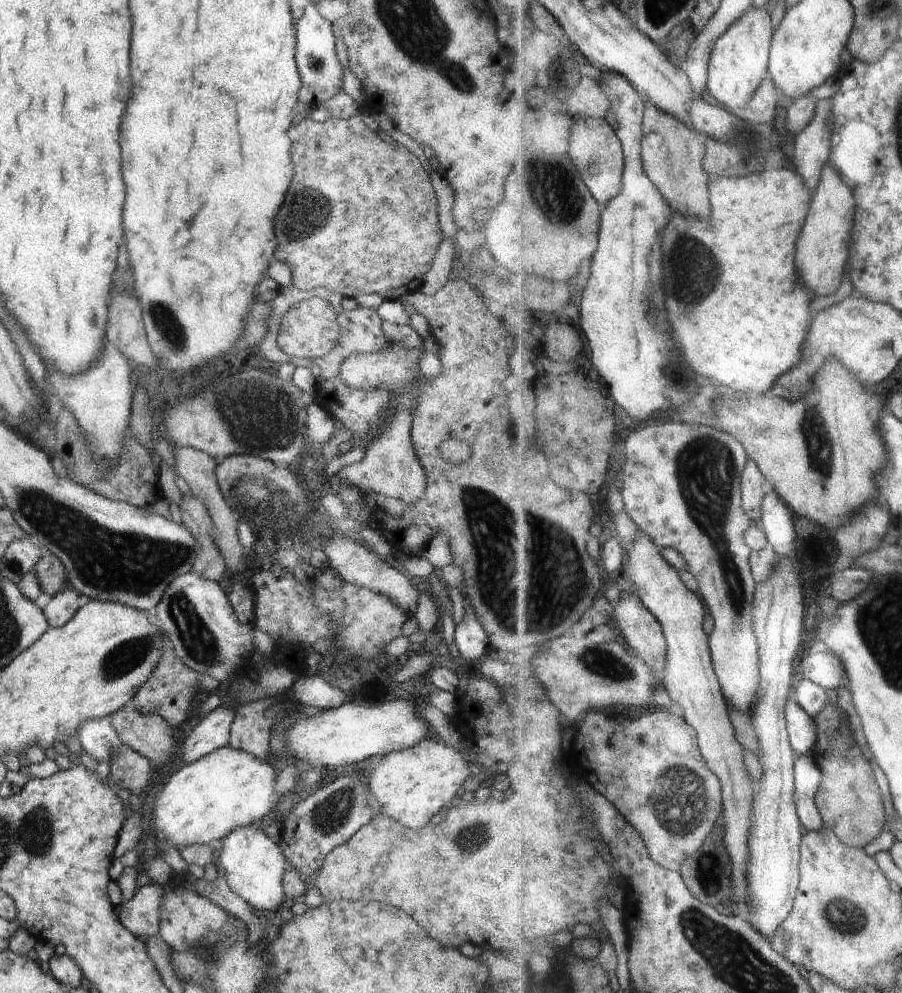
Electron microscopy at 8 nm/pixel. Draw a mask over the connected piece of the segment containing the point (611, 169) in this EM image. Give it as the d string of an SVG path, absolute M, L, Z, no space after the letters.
M577 115L573 118L571 142L567 154L578 166L584 182L588 184L598 202L601 202L602 207L605 208L610 206L610 202L614 198L618 198L622 194L622 188L624 188L625 147L618 136L618 130L612 128L608 120L586 115Z

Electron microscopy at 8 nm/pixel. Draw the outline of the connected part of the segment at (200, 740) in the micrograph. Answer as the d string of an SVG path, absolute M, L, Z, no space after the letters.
M221 705L198 719L198 724L179 748L179 757L184 762L200 760L229 743L229 728L236 716L236 705Z

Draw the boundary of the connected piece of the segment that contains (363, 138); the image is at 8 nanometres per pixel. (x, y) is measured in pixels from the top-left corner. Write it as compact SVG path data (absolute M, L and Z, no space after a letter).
M310 114L298 122L298 126L290 128L292 132L298 132L298 138L292 142L292 164L294 164L294 178L292 184L284 196L284 202L274 218L274 234L276 234L276 260L286 264L292 272L292 286L301 291L314 290L314 288L328 288L330 292L340 294L342 298L356 298L361 294L379 294L382 298L398 301L402 296L421 290L424 284L425 274L432 268L436 251L443 241L440 224L438 223L438 198L432 188L430 178L418 157L401 144L385 142L373 130L362 121L360 114L347 119L330 117L325 122L312 119Z

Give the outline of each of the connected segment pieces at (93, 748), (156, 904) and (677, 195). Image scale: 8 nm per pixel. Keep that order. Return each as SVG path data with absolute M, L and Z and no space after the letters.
M96 718L96 720L84 720L78 730L78 739L82 750L100 762L111 762L112 756L120 750L122 742L112 728L107 718Z
M151 882L151 884L141 887L134 896L124 904L120 904L116 909L120 924L130 930L136 938L146 942L151 935L158 933L158 924L160 924L160 908L162 908L162 885Z
M647 102L644 121L643 158L646 172L660 188L664 198L673 210L686 216L710 218L711 177L705 168L705 156L708 152L707 142L702 143L698 134L678 116L660 110L658 106Z

